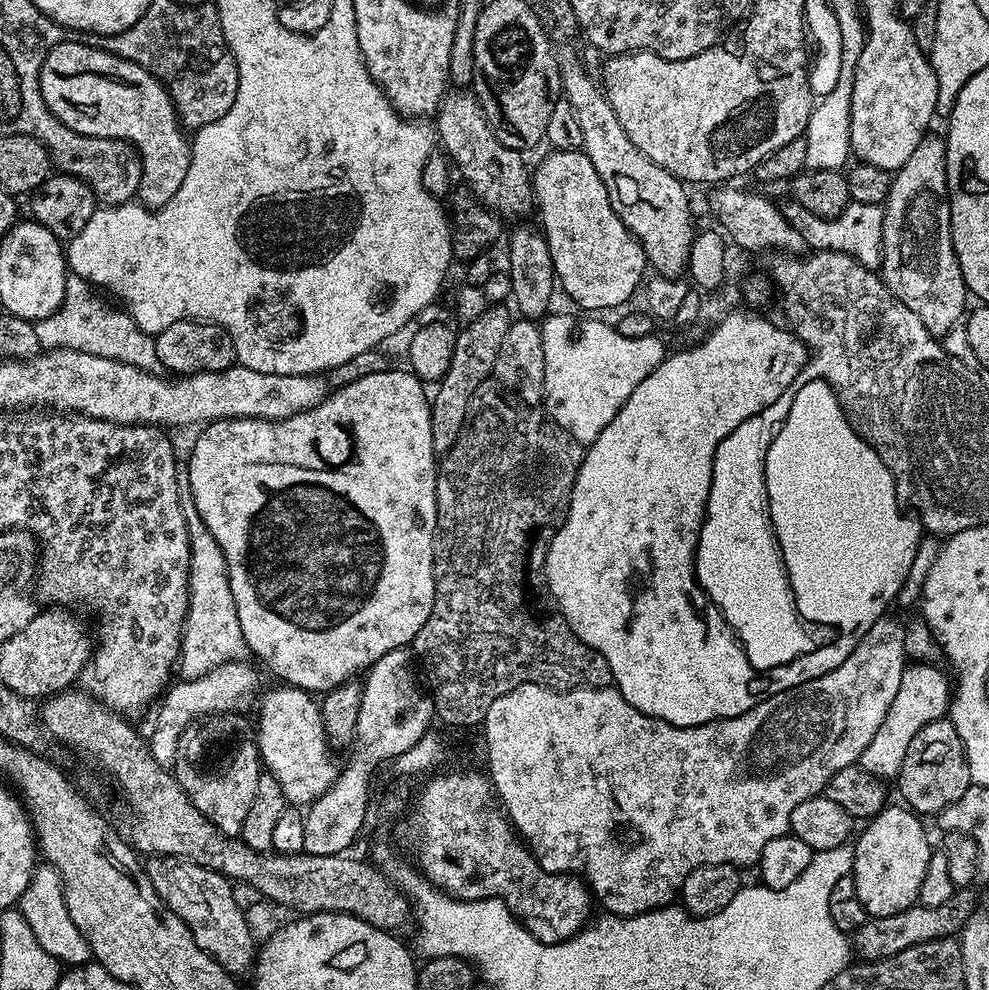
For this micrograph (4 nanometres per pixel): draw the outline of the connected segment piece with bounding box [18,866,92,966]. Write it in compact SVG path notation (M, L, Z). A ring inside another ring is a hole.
M40 866L33 871L28 888L20 896L18 907L26 922L30 922L30 930L34 930L34 938L38 938L42 950L59 960L61 965L75 966L92 960L92 951L86 938L82 938L80 928L74 926L70 918L70 910L66 910L64 882L55 867Z

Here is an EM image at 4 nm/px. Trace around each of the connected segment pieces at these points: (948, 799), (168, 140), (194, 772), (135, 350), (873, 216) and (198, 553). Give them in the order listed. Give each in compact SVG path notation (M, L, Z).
M941 718L918 730L918 734L910 742L910 750L906 750L898 783L900 796L904 799L901 801L913 812L925 817L935 817L954 802L958 802L962 794L966 794L971 783L968 763L962 738L958 738L958 730L952 725L951 719Z
M65 38L46 54L40 67L40 93L46 106L70 130L83 136L94 138L110 138L111 140L125 140L140 154L142 178L138 193L139 203L146 208L159 210L165 208L178 194L182 182L188 173L192 161L192 149L189 137L180 123L176 105L173 104L167 88L156 77L146 71L141 64L130 62L113 52L90 46L86 42L80 44L71 38Z
M209 715L183 729L174 744L174 775L182 790L188 795L192 805L219 832L233 838L241 835L262 773L262 761L260 751L256 748L253 725L247 724L240 716L243 715Z
M75 274L69 275L64 281L64 300L60 308L50 314L50 318L35 321L41 349L69 348L133 364L135 368L155 369L158 364L155 339L137 326L135 319L123 307L111 308L103 298L88 281Z
M788 198L782 204L782 211L787 220L802 234L805 245L809 249L822 252L841 252L847 256L853 256L862 266L873 270L879 269L882 264L884 247L882 246L882 222L884 210L881 205L864 205L855 202L838 216L815 216L813 212L798 210L795 200Z
M192 522L188 525L188 545L192 551L188 563L189 606L176 667L181 681L200 678L220 665L243 661L249 655L248 643L238 622L237 607L230 594L226 560L218 542L208 533L205 524Z

